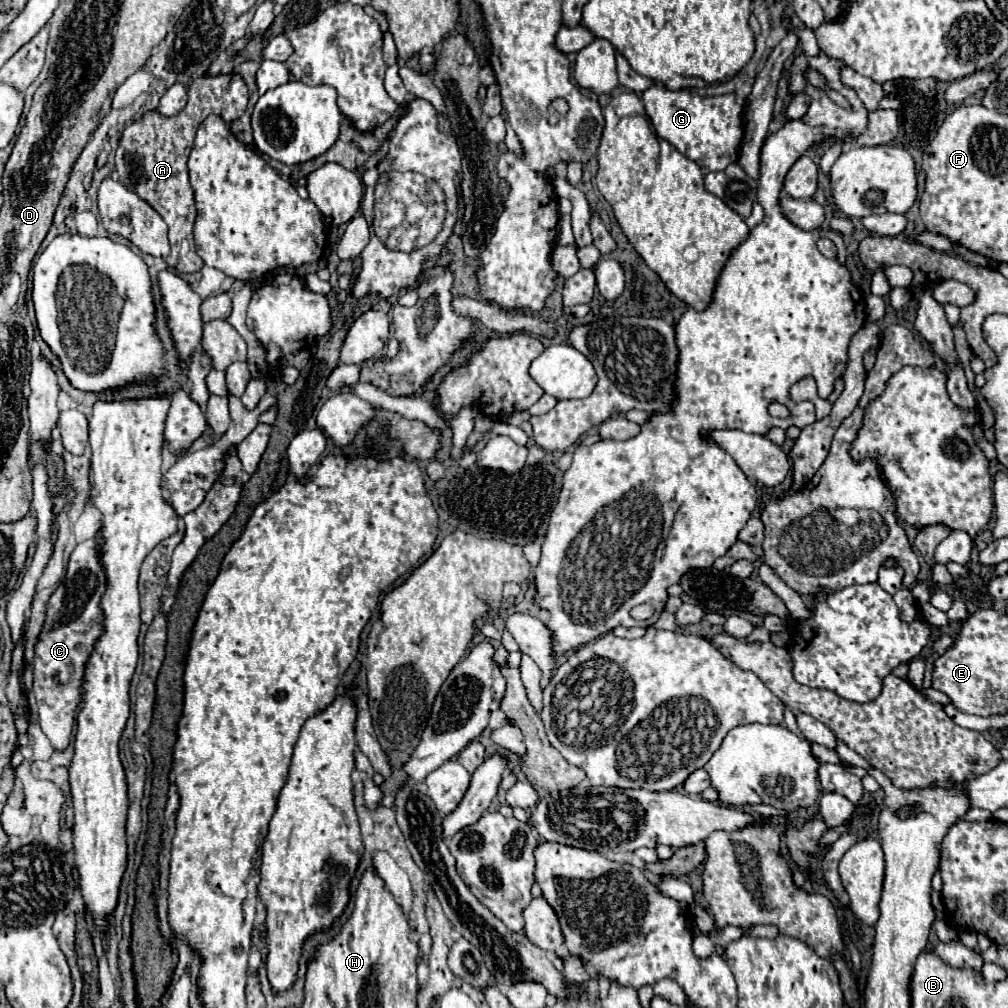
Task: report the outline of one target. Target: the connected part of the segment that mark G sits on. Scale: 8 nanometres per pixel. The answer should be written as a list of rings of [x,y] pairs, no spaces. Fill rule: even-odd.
[[[654,82],[642,92],[642,102],[646,114],[656,130],[656,134],[676,146],[678,152],[694,160],[704,170],[724,170],[728,164],[736,162],[738,146],[742,142],[742,112],[744,98],[738,94],[724,96],[692,96],[686,90],[672,92],[660,82]]]

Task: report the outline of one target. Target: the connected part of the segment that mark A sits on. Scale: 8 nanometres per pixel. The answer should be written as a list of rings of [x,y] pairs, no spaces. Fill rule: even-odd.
[[[234,72],[218,76],[204,74],[190,84],[188,92],[188,104],[176,116],[162,116],[158,110],[150,110],[144,112],[140,120],[126,126],[120,138],[120,146],[116,150],[116,172],[120,184],[124,184],[128,190],[134,190],[168,224],[168,240],[172,252],[166,262],[176,272],[198,272],[204,264],[194,250],[192,228],[196,218],[196,206],[186,170],[194,134],[206,116],[216,114],[226,122],[232,122],[244,114],[248,104],[248,88],[242,76]]]

